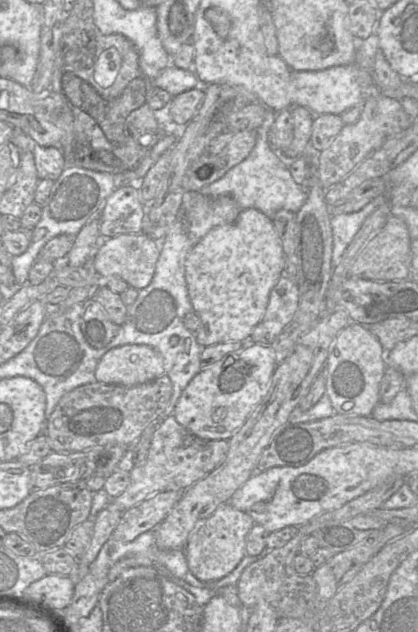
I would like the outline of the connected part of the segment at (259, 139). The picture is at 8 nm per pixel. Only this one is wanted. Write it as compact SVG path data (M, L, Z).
M267 107L265 110L262 125L255 130L256 144L248 157L230 169L222 178L202 188L199 193L213 198L223 195L230 196L242 210L254 208L273 220L275 214L281 209L297 213L304 205L308 194L304 193L300 185L295 183L284 160L281 160L269 147L268 132L274 125L276 113Z

